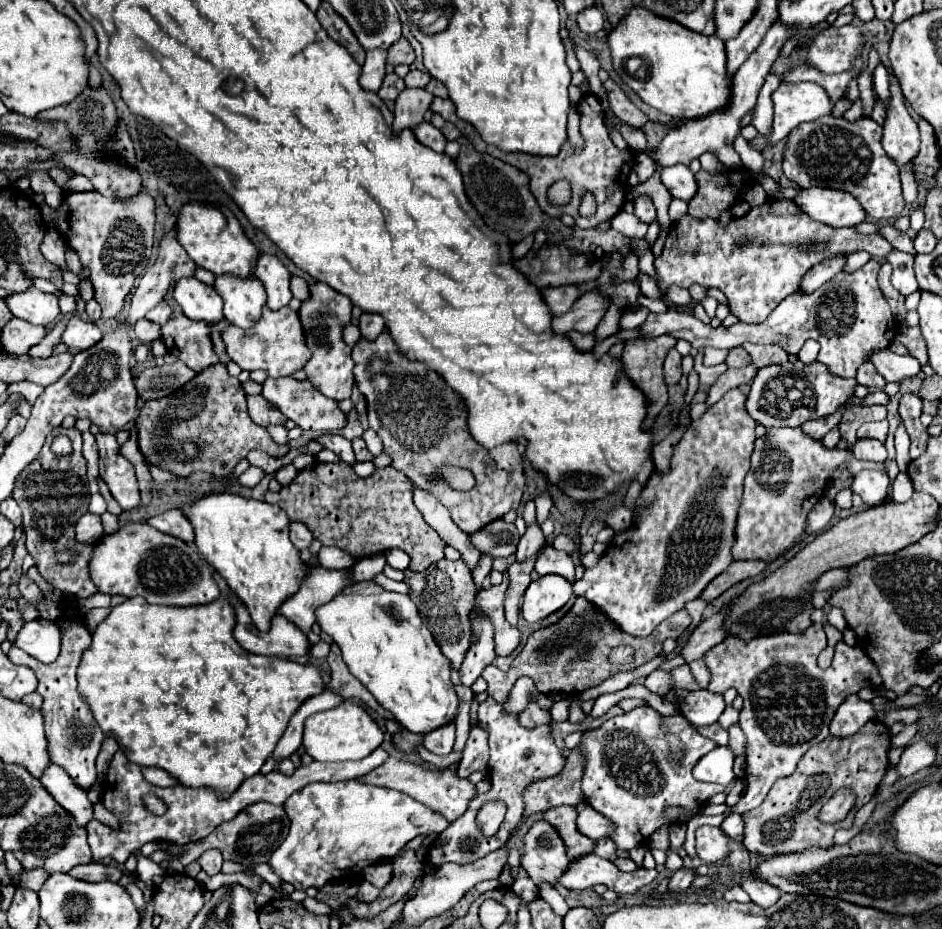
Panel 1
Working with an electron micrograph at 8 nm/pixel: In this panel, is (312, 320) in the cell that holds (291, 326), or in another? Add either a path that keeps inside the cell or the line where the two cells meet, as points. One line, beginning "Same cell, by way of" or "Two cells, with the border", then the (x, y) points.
Two cells, with the border (298, 312), (298, 317), (301, 319), (302, 329), (304, 329), (305, 331), (306, 345), (311, 353), (310, 360), (305, 364), (305, 367), (303, 369)

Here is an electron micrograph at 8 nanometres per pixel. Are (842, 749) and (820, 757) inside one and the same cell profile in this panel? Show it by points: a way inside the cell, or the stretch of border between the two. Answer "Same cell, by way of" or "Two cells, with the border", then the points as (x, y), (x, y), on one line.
Same cell, by way of (833, 760)

